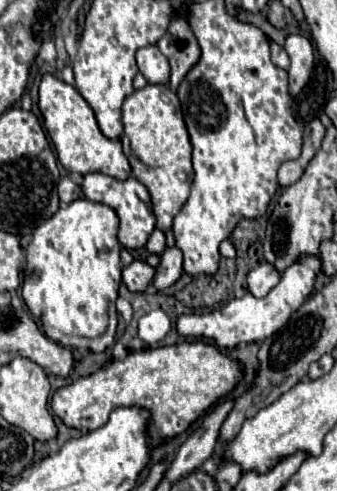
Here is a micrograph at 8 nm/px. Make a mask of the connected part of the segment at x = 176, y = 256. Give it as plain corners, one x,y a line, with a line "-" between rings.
172,246
160,256
160,266
154,276
154,288
156,290
170,288
182,276
182,272
184,272
182,270
182,250

